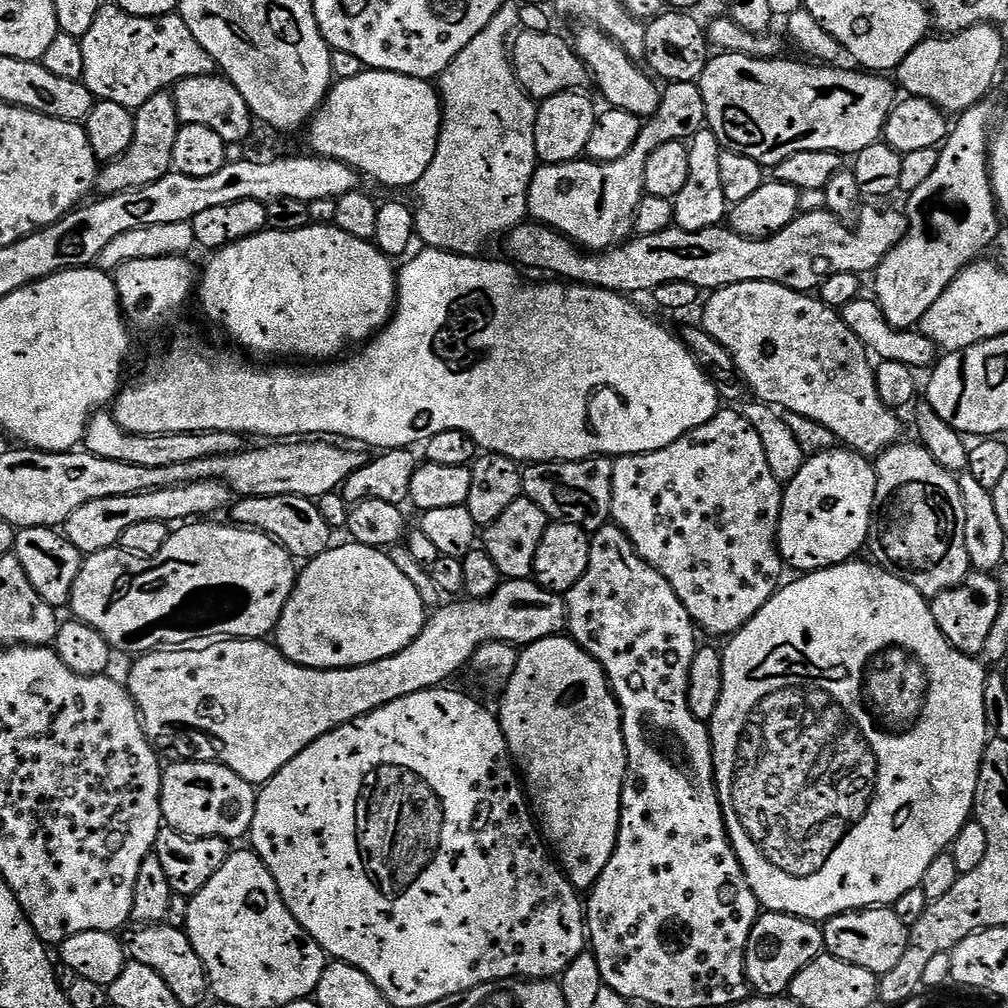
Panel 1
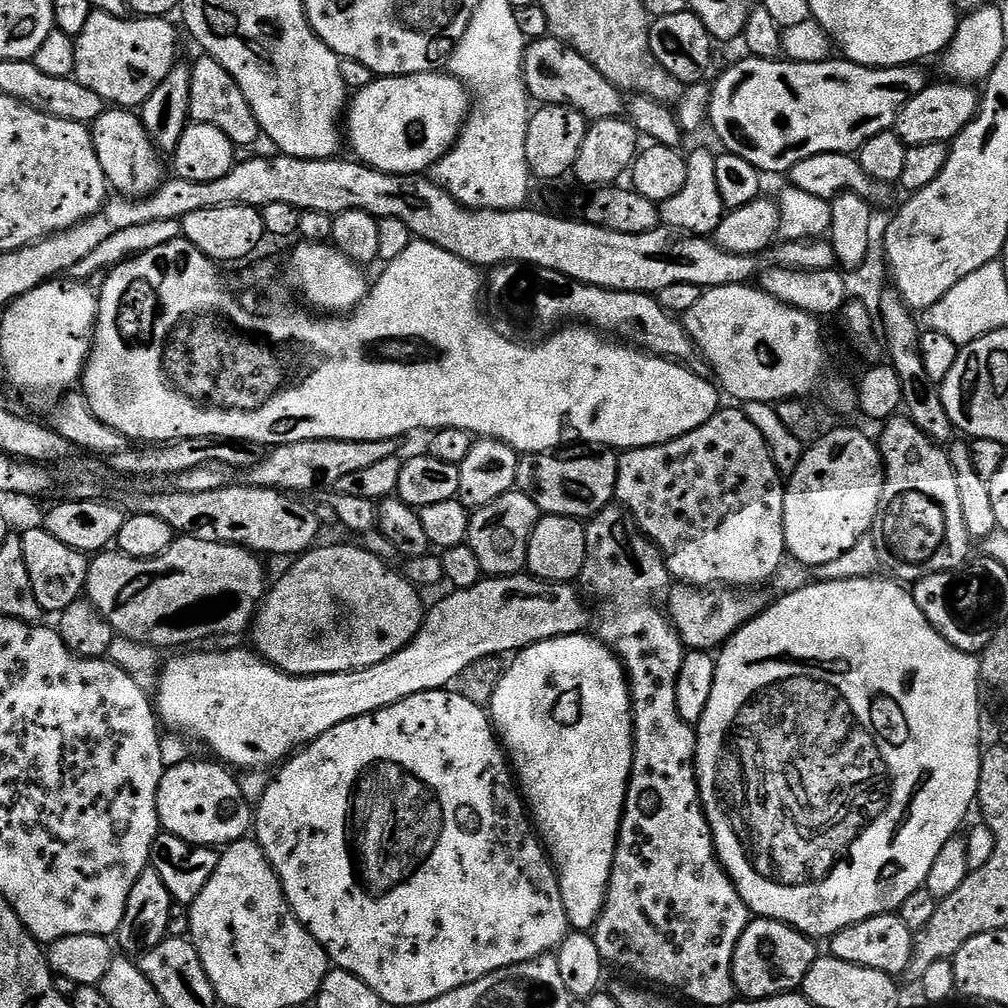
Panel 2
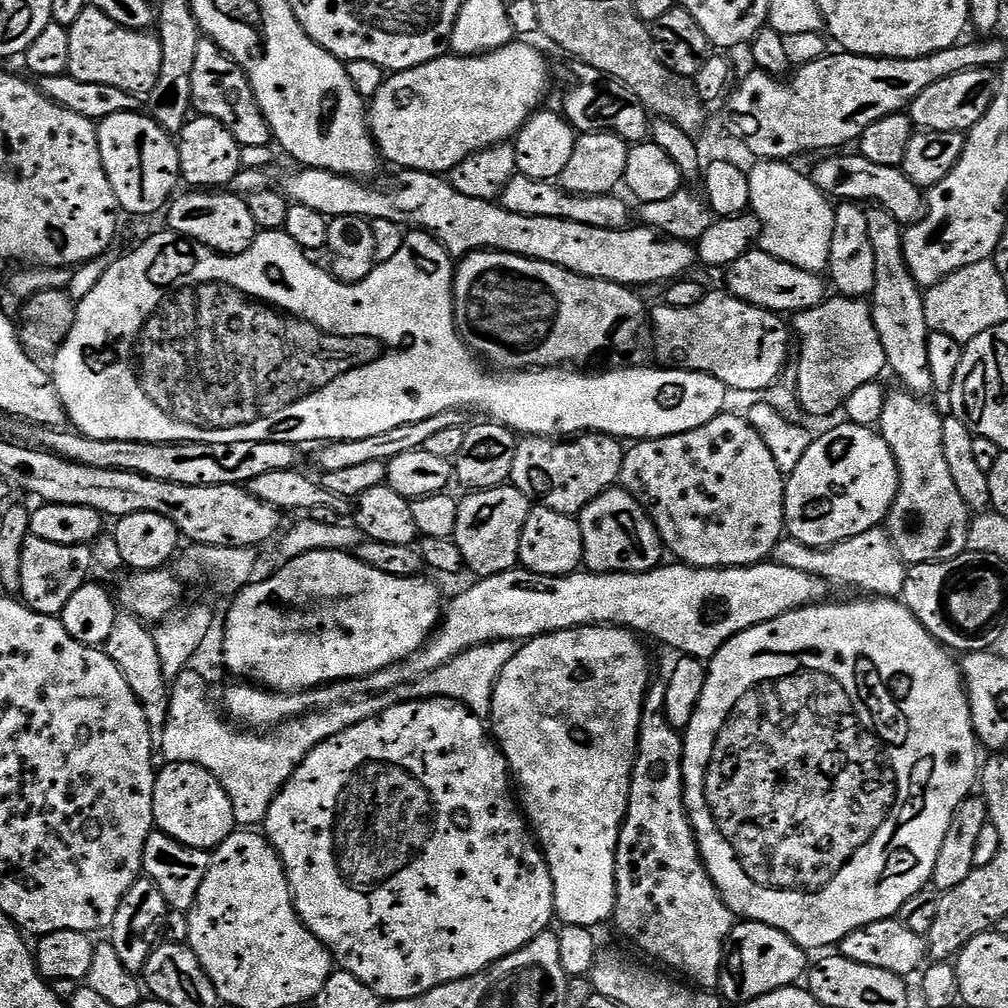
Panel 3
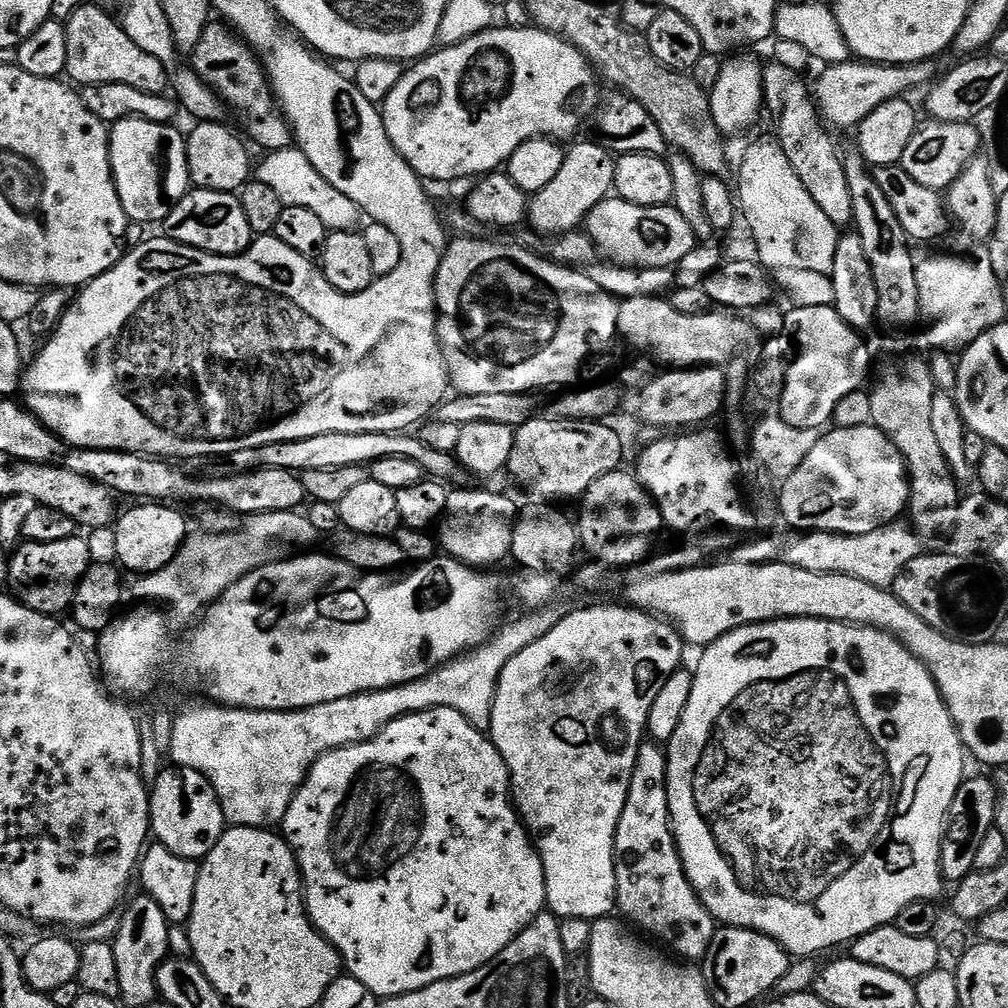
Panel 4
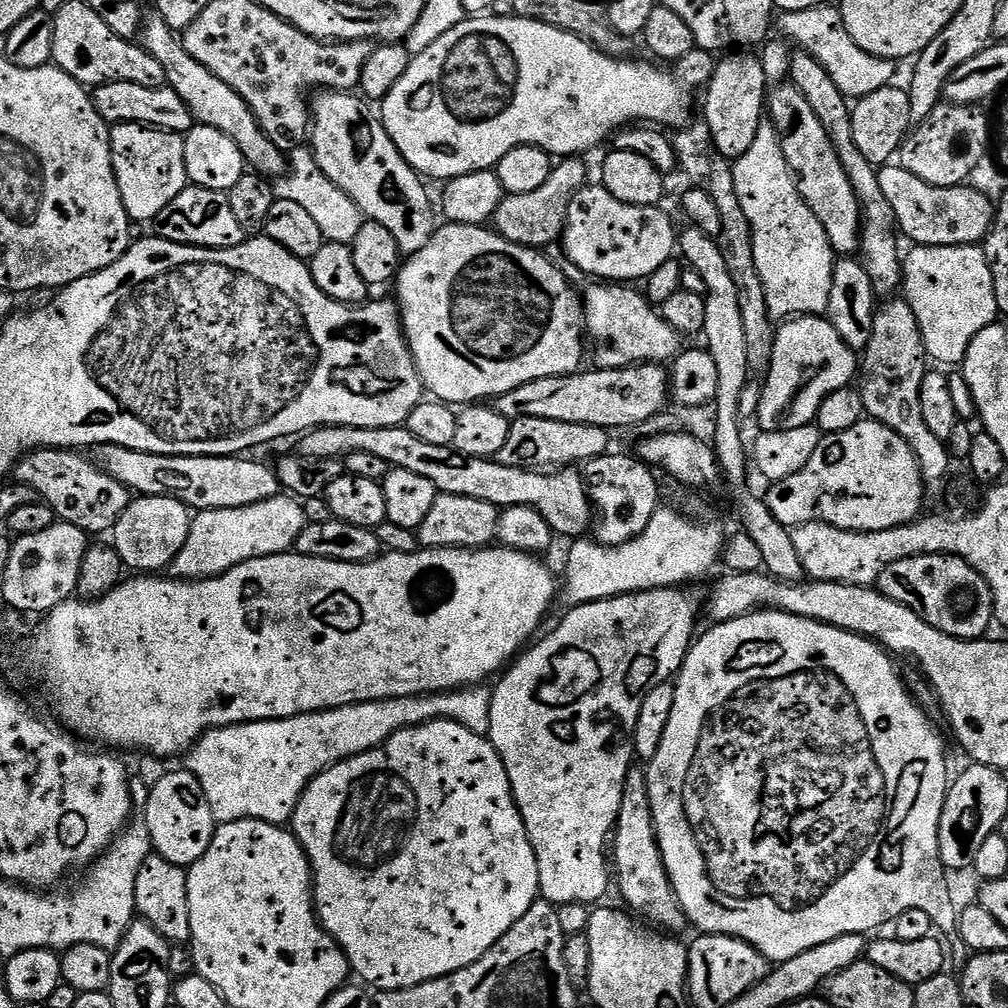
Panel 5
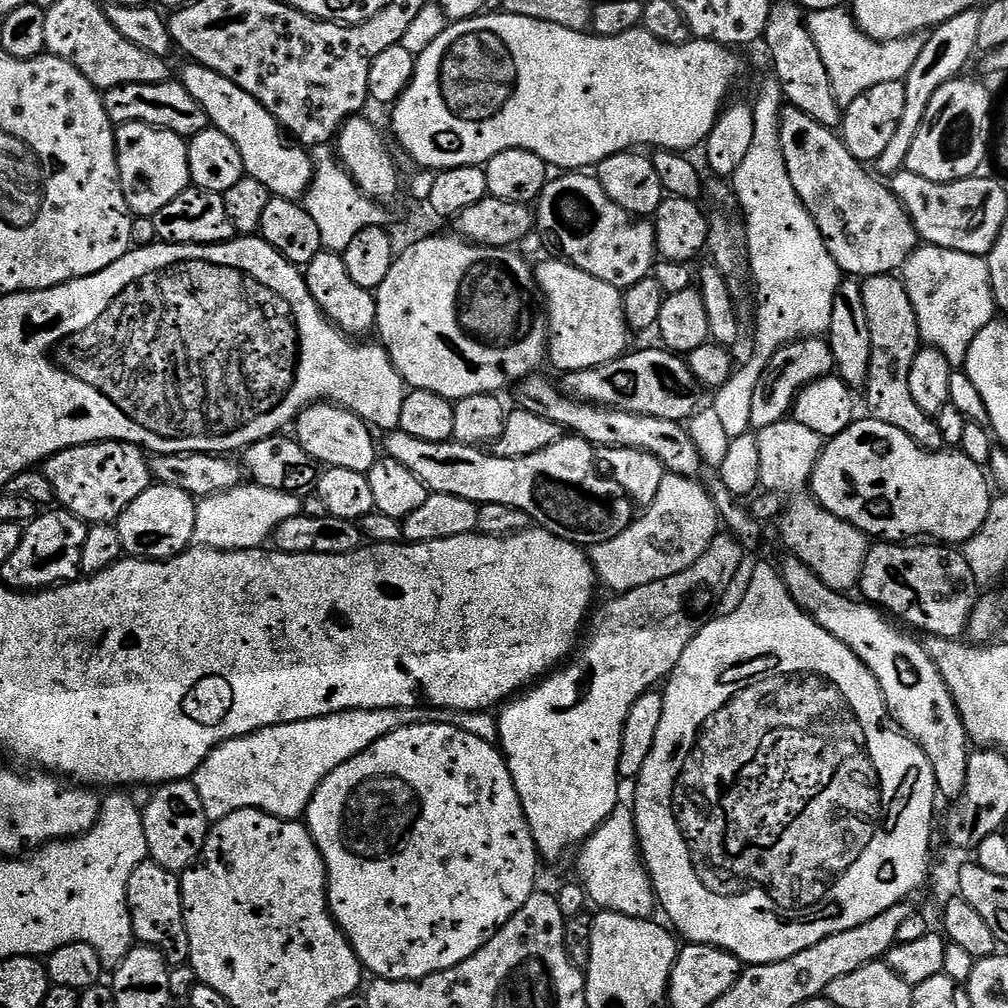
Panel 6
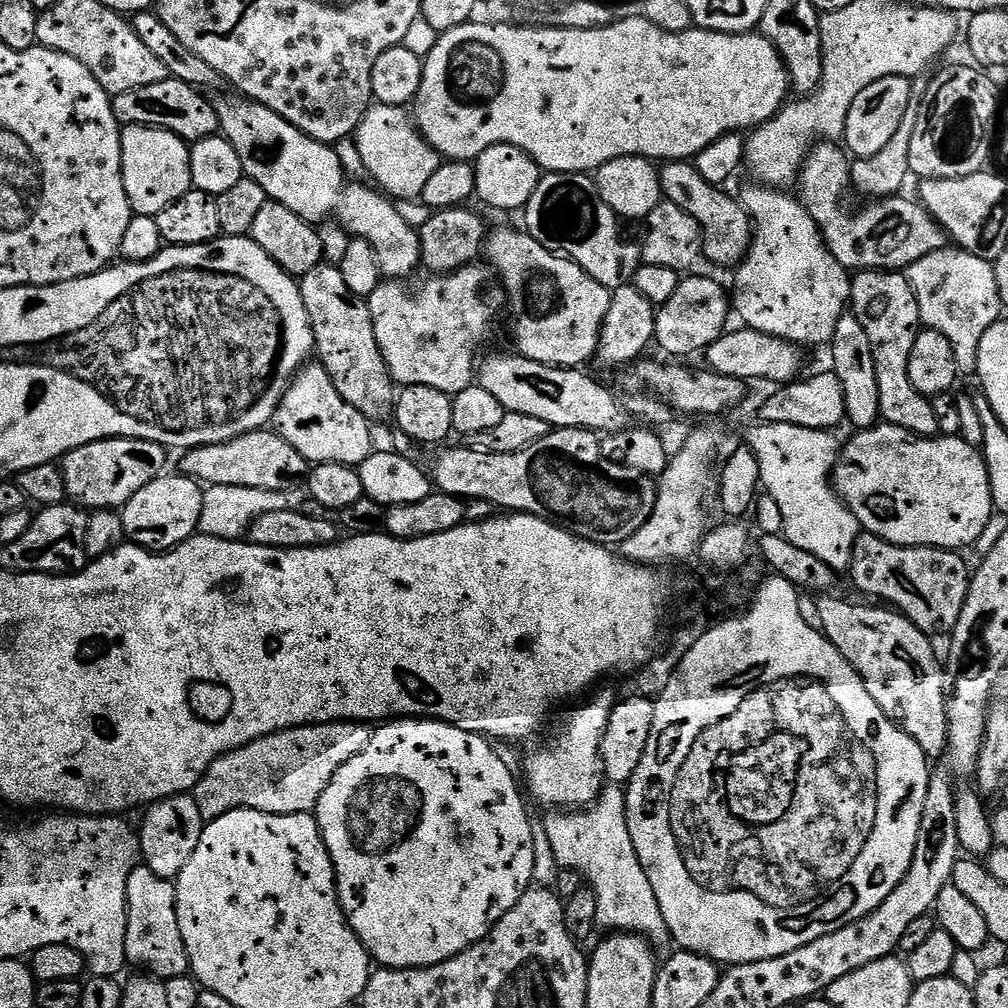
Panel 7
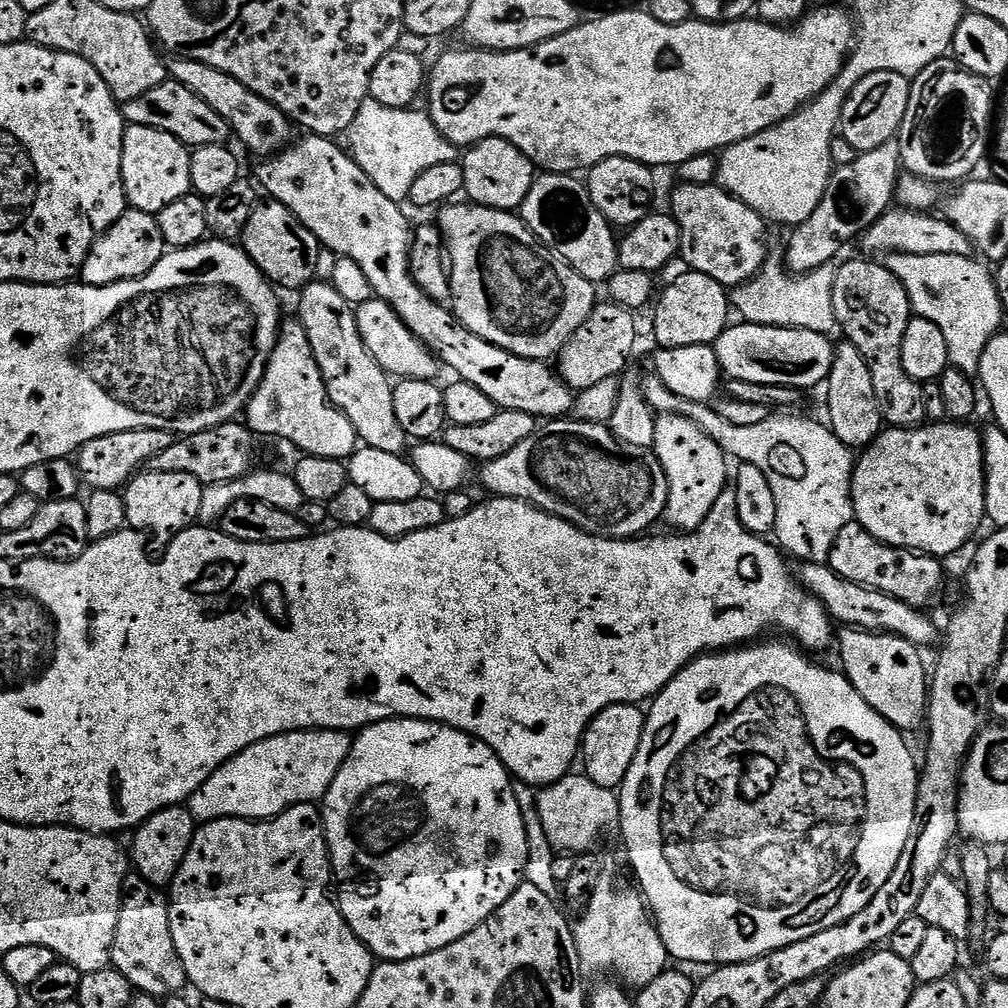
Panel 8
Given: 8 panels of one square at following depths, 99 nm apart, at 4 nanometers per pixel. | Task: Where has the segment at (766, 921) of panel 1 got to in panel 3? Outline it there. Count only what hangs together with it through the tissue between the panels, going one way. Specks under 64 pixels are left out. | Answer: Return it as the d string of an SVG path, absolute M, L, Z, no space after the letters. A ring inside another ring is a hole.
M740 920L733 923L732 933L724 946L724 960L720 963L719 995L736 1006L743 1006L754 998L762 998L774 990L799 985L810 968L809 953L798 947L782 930L762 922Z

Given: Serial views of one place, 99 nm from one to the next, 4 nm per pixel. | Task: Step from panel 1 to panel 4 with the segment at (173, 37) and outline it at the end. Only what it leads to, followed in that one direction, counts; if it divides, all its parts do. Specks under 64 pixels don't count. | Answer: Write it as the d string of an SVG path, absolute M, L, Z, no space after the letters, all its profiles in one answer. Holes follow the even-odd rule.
M84 2L64 24L67 79L80 86L125 84L146 94L163 93L169 87L170 73L162 66L162 62L158 62L158 58L146 54L146 50L141 50L137 44L130 42L130 38L126 38L126 30L122 30L119 23L108 16L111 15L105 9Z

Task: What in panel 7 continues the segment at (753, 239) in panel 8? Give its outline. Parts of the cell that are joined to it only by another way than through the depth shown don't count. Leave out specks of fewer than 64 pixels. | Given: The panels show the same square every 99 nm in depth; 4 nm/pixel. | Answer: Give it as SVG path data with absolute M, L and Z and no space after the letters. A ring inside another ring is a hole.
M673 160L660 168L660 190L663 199L682 206L694 222L698 222L702 237L702 256L712 264L736 266L748 255L752 244L752 217L745 212L741 201L734 195L727 196L723 187L708 184L706 178L696 169L695 163Z

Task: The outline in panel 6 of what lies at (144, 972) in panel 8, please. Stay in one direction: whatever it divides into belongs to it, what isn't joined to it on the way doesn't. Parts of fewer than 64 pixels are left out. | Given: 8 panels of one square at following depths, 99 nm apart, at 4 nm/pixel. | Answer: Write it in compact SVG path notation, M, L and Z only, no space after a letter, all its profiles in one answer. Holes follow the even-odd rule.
M151 858L143 860L130 874L128 909L132 919L132 935L141 945L158 950L169 965L187 965L190 954L190 938L186 930L184 903L180 889L180 876L158 866Z

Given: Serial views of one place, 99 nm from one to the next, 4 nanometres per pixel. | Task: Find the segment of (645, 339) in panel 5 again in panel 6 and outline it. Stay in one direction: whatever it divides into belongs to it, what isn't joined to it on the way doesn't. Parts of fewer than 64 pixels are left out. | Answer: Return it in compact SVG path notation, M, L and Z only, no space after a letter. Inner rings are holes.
M563 258L557 260L544 260L535 265L536 284L540 287L541 293L546 301L548 309L548 355L547 359L552 360L561 373L577 372L594 366L602 366L611 360L625 355L629 351L628 336L630 329L628 320L624 316L624 297L621 289L610 286L610 282L602 282L586 270L576 268Z

